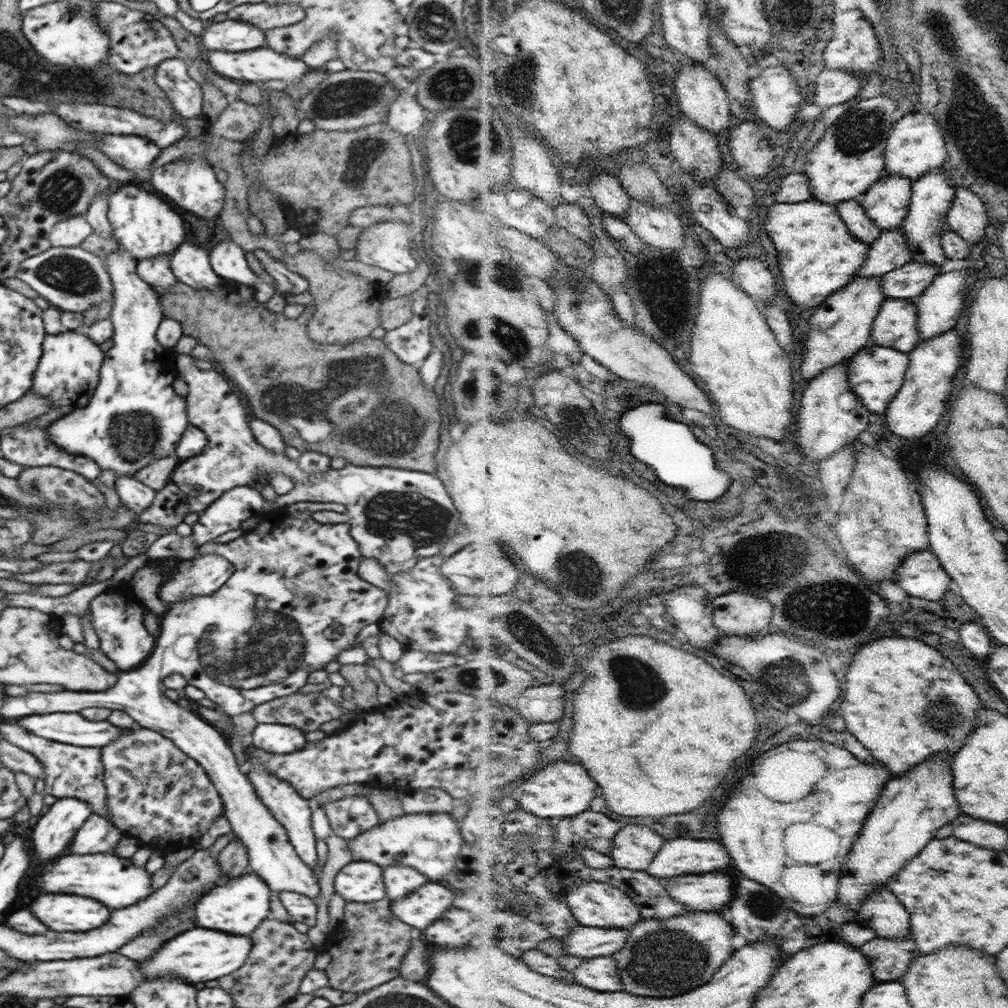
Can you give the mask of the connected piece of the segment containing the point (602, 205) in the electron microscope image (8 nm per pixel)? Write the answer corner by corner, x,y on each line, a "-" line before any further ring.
605,170
592,177
589,185
596,205
604,214
628,217
633,199
624,188
622,180

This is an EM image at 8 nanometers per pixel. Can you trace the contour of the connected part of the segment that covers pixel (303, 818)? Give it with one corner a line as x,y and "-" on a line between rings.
244,749
246,756
246,762
249,764
247,778
252,782
253,788
256,790
256,795
260,797
260,801
270,809
270,813
276,817
276,822
280,823
286,833
288,833
288,838
290,843
294,847
294,851
298,853
298,856
308,868
316,870
316,865
318,865
318,856
316,848
316,839
314,831
311,826
311,811
312,809
309,806
309,799
304,798
303,796
298,795
294,788
291,788
286,782
275,778
266,772
262,768
262,764
256,760
252,760
250,756
250,750

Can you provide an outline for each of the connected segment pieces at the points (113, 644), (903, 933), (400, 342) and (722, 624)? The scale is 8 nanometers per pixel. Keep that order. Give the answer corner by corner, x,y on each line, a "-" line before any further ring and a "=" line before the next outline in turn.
120,584
103,590
100,595
90,601
91,622
98,635
101,650
116,663
119,672
132,671
141,667
152,655
155,648
155,636
150,635
144,625
146,609
137,600
136,595
=
878,886
864,902
861,919
868,922
878,937
906,938
913,934
912,913
903,900
886,886
=
414,296
411,320
394,330
385,331
383,337
385,344
406,364
420,362
434,350
430,341
432,320
426,312
427,307
427,298
=
725,594
714,598
714,622
725,636
758,636
772,626
774,606
754,594

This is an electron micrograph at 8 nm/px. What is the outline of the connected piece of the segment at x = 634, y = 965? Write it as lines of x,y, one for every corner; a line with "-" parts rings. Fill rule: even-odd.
691,910
684,916
672,917
670,920
642,920
635,926
628,944
622,951
615,954
619,962
618,971
624,979
624,991
633,995
672,998
703,987
714,979
716,976
714,972
720,971
724,964
735,955
737,931
727,911

